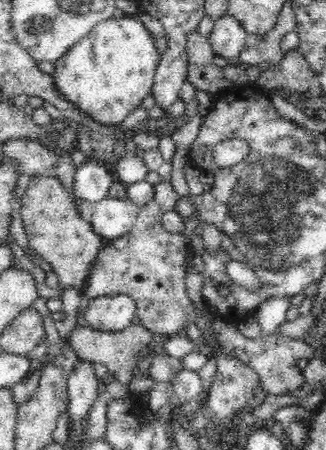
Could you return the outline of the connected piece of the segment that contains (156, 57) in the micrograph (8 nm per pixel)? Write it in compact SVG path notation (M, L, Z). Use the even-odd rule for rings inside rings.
M134 16L110 18L94 26L55 62L55 88L98 124L122 124L150 95L161 54L151 32Z

